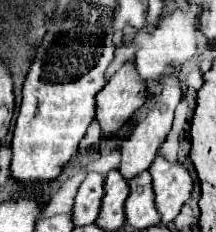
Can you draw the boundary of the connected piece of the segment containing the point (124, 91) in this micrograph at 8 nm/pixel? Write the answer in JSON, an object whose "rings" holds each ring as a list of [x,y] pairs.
{"rings":[[[124,63],[96,95],[96,121],[104,133],[100,141],[106,141],[120,131],[134,111],[144,105],[146,95],[146,83],[138,77],[134,63]]]}

